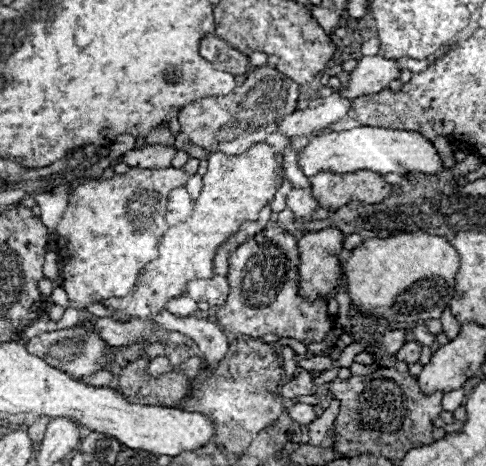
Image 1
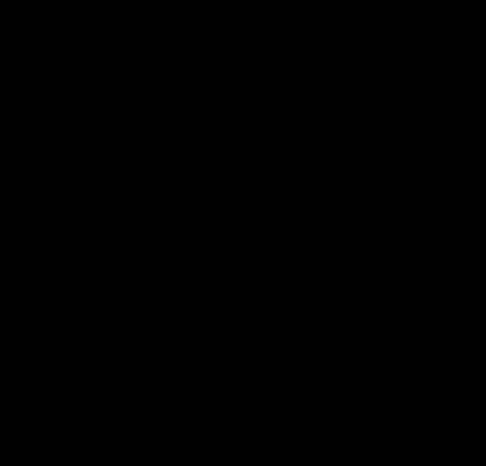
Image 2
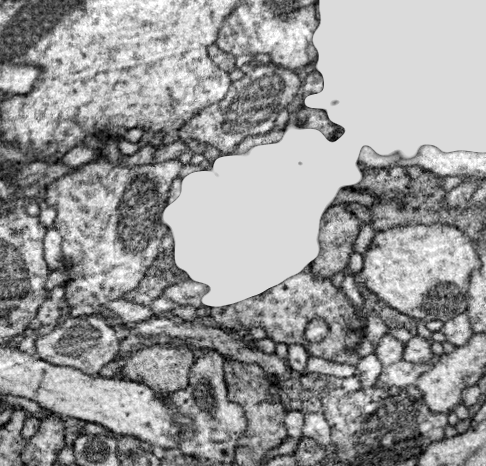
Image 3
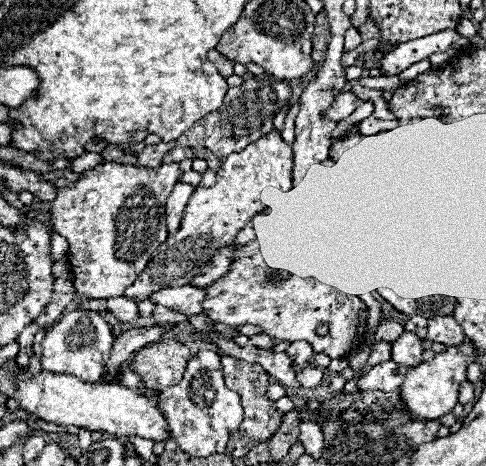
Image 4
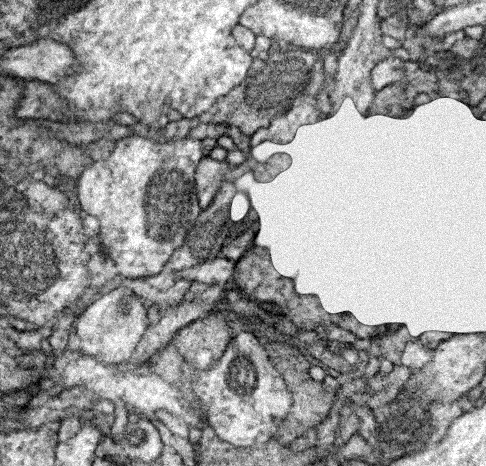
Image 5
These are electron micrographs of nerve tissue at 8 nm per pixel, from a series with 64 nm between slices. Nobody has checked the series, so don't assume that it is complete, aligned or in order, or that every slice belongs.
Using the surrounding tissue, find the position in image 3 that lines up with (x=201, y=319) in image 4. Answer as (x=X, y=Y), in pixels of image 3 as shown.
(x=207, y=317)

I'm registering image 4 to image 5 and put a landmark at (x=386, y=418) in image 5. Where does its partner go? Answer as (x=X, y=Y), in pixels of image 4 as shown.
(x=339, y=441)

